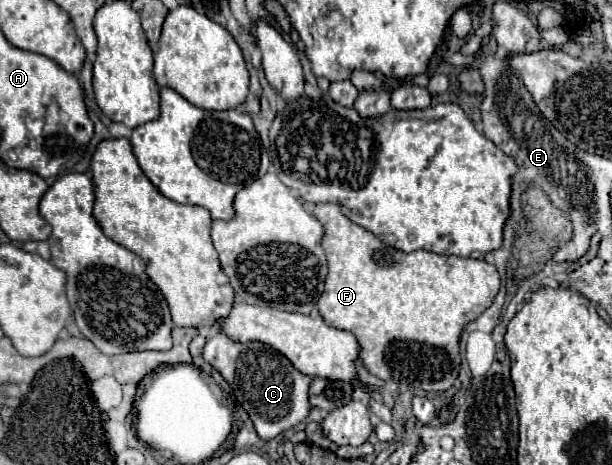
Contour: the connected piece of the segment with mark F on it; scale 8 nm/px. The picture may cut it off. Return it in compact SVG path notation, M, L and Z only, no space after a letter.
M318 203L314 207L314 217L324 227L322 247L328 259L324 293L316 303L322 319L330 327L356 335L362 349L360 361L372 375L434 393L450 389L460 371L460 333L466 323L474 321L486 307L490 307L498 293L500 277L496 267L484 259L436 255L424 249L412 253L398 251L384 245L368 229L352 223L336 203Z

